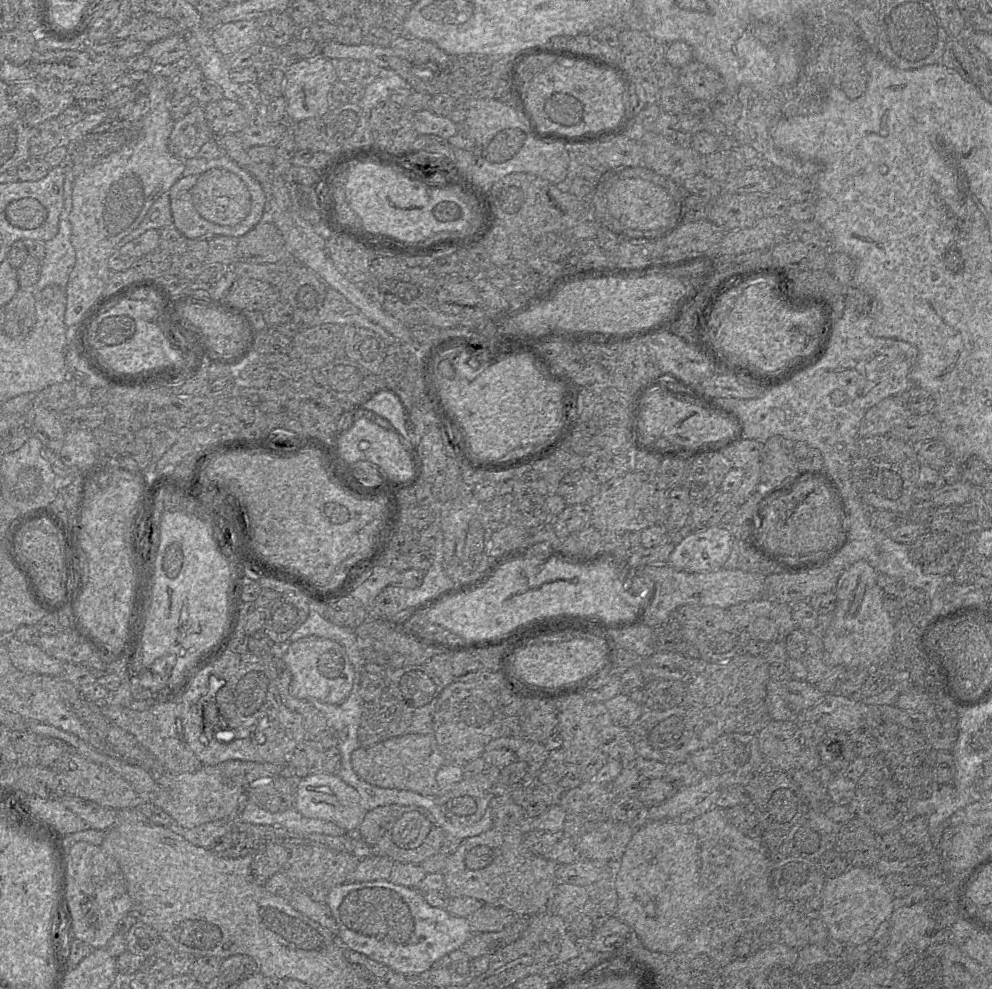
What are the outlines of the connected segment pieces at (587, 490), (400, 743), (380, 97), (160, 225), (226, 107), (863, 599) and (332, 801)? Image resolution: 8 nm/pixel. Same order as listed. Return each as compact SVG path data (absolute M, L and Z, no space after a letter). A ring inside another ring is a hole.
M579 469L566 472L557 494L564 499L567 505L587 504L600 485L593 471Z
M406 734L389 738L371 747L358 747L351 754L355 773L364 781L382 788L404 789L426 797L436 797L439 785L436 774L444 765L434 734Z
M380 68L378 77L364 87L364 94L358 105L365 111L370 111L376 104L389 100L392 91L408 87L407 82L394 70Z
M169 192L161 195L151 205L139 226L119 242L119 248L136 239L147 230L156 229L160 231L167 227L173 227Z
M226 98L206 104L204 111L213 136L238 134L248 125L248 117L241 106Z
M860 560L842 571L834 589L836 608L823 637L824 661L846 669L873 669L894 653L895 615L883 603L878 572Z
M321 771L297 780L294 808L305 817L333 822L346 833L358 831L366 812L361 806L361 799L356 789L337 774Z

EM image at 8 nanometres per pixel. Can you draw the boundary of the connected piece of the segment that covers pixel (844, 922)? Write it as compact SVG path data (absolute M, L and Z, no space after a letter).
M850 865L844 872L826 879L820 893L819 917L825 924L829 938L865 947L878 926L889 919L896 908L896 898L887 888L883 877L873 867Z

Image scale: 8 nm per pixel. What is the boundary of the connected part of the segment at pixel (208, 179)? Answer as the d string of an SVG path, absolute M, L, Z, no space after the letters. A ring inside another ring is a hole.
M211 169L201 174L192 188L192 203L201 217L221 226L243 221L251 209L251 195L244 181L225 169Z

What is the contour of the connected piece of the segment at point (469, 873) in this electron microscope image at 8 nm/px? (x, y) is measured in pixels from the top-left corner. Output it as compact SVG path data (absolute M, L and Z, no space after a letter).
M525 826L492 827L478 835L462 839L456 851L447 855L441 871L445 881L444 892L450 898L471 897L485 904L508 909L518 917L529 917L545 911L550 892L557 883L556 868L561 864L541 857L527 848L523 842L524 832Z

